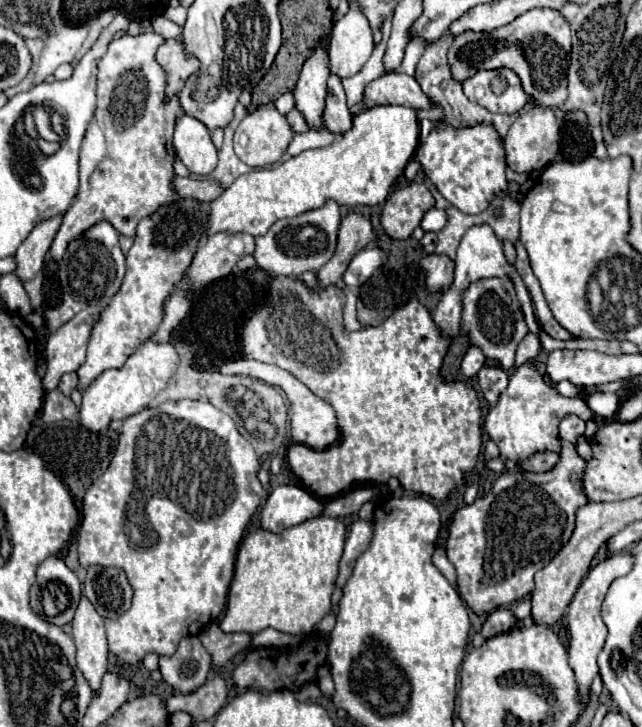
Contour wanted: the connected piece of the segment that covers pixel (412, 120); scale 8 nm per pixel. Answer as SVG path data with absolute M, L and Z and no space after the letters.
M374 106L358 114L352 128L330 146L306 150L272 168L252 170L234 180L210 206L208 234L248 232L260 236L274 222L322 208L326 200L334 200L340 206L384 204L392 184L414 156L418 136L416 110L406 106Z

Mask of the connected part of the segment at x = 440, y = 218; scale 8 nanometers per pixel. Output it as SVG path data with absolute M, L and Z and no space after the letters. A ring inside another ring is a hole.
M438 208L428 210L420 222L420 228L424 232L438 232L440 228L444 228L444 210L438 210Z

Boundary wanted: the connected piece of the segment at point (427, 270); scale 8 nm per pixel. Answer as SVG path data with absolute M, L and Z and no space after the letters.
M424 254L420 258L420 268L426 274L426 290L430 294L444 292L454 282L454 260L442 254Z

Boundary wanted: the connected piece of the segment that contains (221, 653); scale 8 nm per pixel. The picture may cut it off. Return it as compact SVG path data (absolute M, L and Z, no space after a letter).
M212 622L208 624L200 634L198 634L200 642L204 644L204 648L208 648L214 666L222 666L226 660L230 660L234 654L240 652L240 648L248 648L252 634L240 632L240 634L224 634L220 632L218 624Z

